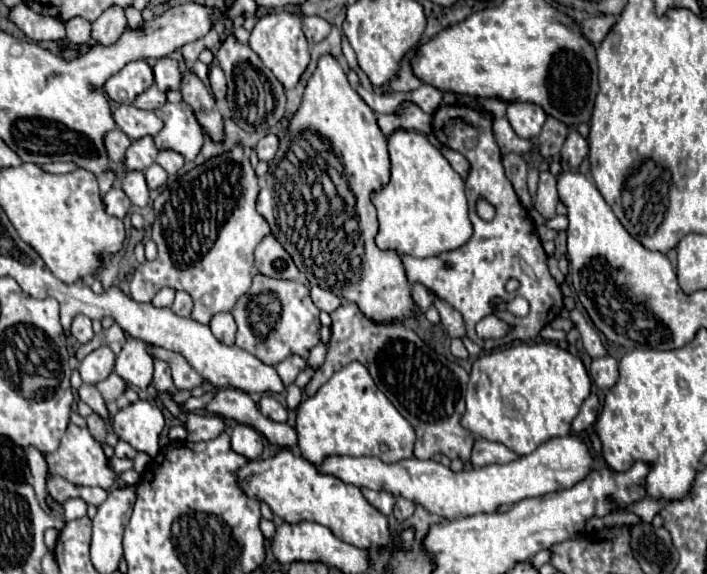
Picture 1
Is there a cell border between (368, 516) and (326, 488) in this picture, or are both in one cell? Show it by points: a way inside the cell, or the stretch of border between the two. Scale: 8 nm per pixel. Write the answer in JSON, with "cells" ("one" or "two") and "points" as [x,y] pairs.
{"cells":"one","points":[[346,501]]}

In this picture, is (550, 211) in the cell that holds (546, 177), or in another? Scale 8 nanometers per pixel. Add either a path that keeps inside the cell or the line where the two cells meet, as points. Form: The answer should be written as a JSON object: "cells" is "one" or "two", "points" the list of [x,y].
{"cells":"one","points":[[551,193]]}

